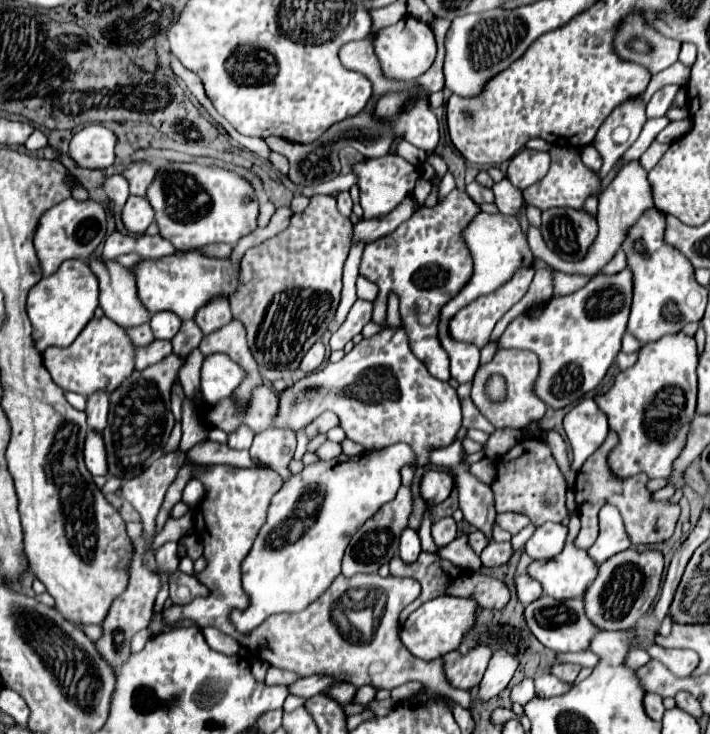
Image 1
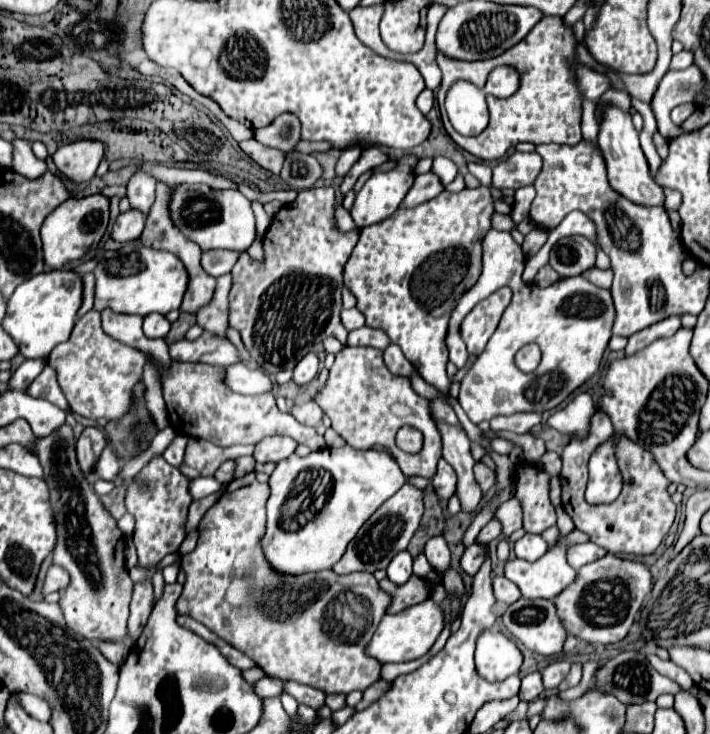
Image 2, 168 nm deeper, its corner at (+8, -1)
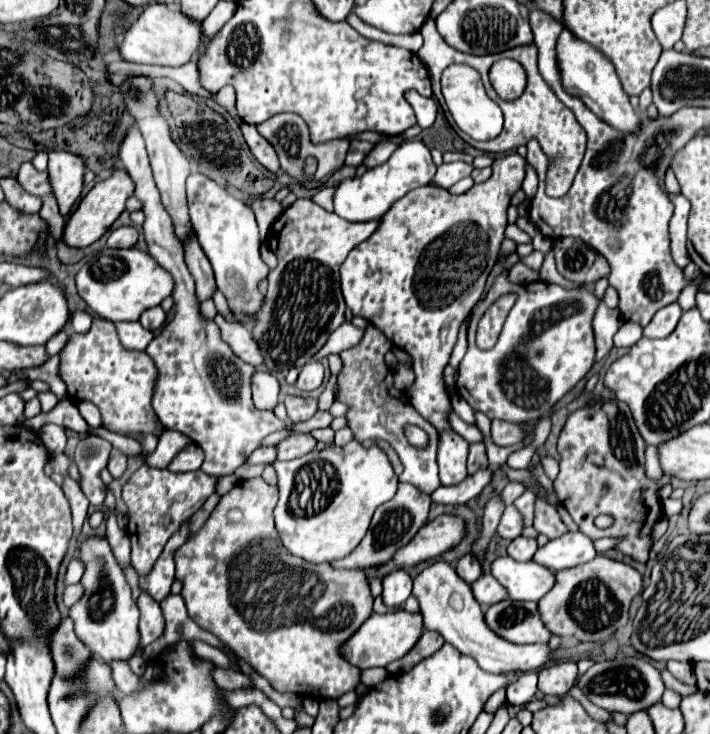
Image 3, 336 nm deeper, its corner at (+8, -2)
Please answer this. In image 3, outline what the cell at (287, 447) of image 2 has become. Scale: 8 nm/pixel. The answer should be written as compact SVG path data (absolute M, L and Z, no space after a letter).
M291 434L277 446L279 460L293 460L309 454L315 448L317 440L311 434Z

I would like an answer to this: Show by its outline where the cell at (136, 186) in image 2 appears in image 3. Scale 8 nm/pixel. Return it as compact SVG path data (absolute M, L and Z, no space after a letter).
M131 126L119 144L119 158L137 186L135 196L143 202L143 234L149 254L173 276L175 282L171 296L175 300L173 320L161 328L159 336L155 336L145 350L159 370L153 408L165 428L189 436L203 448L203 472L213 476L233 474L241 464L247 462L251 452L261 446L263 438L271 432L283 430L285 422L281 422L273 412L255 408L251 400L251 376L255 368L235 356L229 344L221 340L217 324L201 314L201 302L195 294L195 280L183 260L183 244L177 240L177 234L173 234L173 220L169 220L169 214L161 202L157 184L153 180L153 170L149 166L145 140L137 126Z

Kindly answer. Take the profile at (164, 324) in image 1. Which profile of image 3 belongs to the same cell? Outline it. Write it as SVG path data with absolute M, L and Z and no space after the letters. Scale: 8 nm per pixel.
M161 306L149 308L149 310L145 310L145 312L141 314L139 322L141 322L143 328L147 328L147 330L159 330L159 328L163 326L163 322L165 322L165 312L163 312Z

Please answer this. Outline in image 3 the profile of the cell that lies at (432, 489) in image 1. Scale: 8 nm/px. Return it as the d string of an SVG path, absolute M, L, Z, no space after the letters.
M441 432L439 434L439 478L443 486L459 484L467 476L467 440L457 432Z

